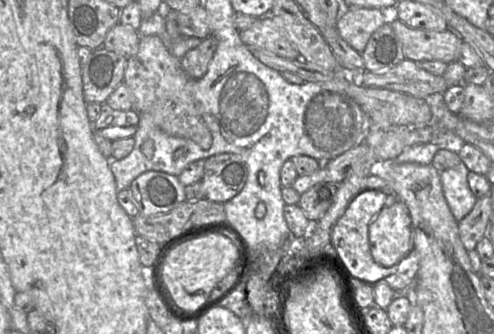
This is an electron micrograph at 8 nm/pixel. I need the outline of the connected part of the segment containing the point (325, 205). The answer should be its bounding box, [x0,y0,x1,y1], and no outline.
[298,182,338,220]

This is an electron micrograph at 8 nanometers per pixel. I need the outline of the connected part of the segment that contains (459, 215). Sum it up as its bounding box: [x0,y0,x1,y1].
[440,164,477,221]

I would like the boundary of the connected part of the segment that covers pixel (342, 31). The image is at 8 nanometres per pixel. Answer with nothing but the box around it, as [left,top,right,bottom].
[335,8,388,53]

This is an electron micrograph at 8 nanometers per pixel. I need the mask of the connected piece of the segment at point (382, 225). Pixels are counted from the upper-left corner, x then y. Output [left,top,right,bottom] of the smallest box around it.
[369,204,412,267]

